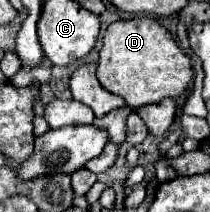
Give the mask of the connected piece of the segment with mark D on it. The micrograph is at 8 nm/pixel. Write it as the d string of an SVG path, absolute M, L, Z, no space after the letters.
M139 17L109 25L99 53L97 77L103 89L123 97L129 107L139 109L165 97L181 97L193 85L193 65L163 25L155 19Z

